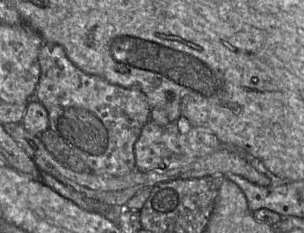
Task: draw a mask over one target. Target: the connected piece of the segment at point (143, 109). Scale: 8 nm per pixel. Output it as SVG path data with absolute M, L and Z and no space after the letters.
M43 42L38 61L40 78L34 98L48 113L49 130L54 132L86 164L89 172L99 176L123 176L135 167L134 145L143 126L149 121L151 106L144 93L137 87L125 88L114 85L101 77L79 69L66 55L62 46Z

